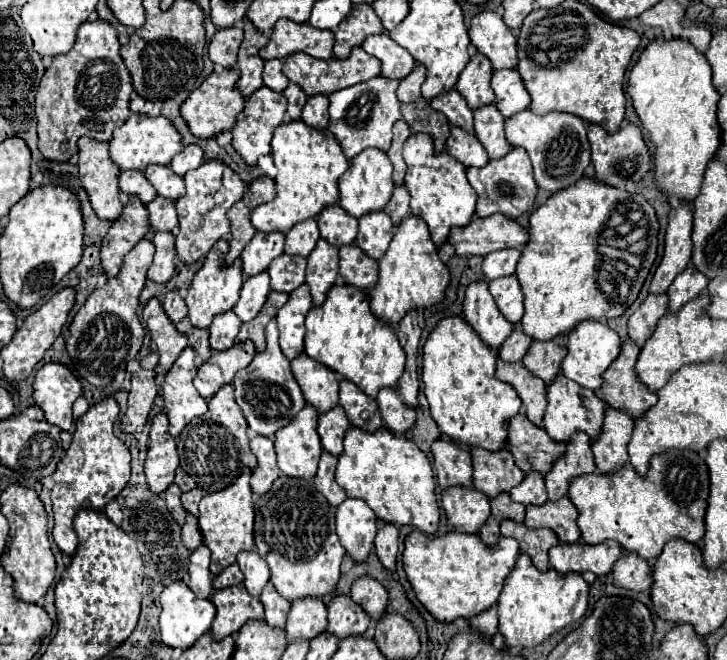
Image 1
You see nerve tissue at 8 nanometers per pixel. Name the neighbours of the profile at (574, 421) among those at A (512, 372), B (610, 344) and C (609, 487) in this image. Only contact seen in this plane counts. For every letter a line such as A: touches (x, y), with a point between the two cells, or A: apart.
A: touches (545, 405)
B: touches (577, 382)
C: apart

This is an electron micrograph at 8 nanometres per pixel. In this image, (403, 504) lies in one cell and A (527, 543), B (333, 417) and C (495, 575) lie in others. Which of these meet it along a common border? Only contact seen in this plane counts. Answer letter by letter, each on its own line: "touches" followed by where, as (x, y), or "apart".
A: apart
B: touches (343, 439)
C: touches (424, 532)

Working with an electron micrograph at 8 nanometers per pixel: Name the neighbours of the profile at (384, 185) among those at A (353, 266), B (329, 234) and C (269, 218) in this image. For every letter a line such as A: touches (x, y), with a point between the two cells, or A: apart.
A: apart
B: touches (346, 210)
C: touches (339, 178)

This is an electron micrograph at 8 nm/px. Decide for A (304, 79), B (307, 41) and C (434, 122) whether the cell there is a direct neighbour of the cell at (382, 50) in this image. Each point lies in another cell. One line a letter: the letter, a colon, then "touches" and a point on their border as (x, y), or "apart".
A: touches (373, 56)
B: apart
C: touches (409, 73)

